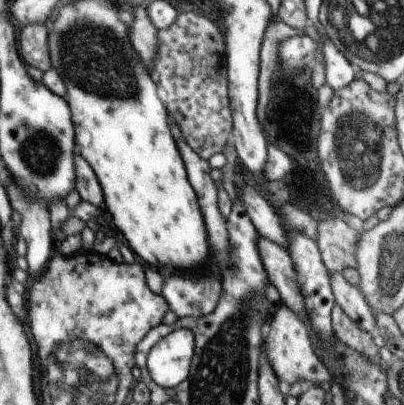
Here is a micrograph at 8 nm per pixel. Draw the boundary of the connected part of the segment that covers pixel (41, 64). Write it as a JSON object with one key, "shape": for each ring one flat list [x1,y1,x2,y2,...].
{"shape":[[41,24,25,25,19,35,19,53,25,59,25,64,33,65,41,71,51,69,49,47,47,47,48,30]]}

